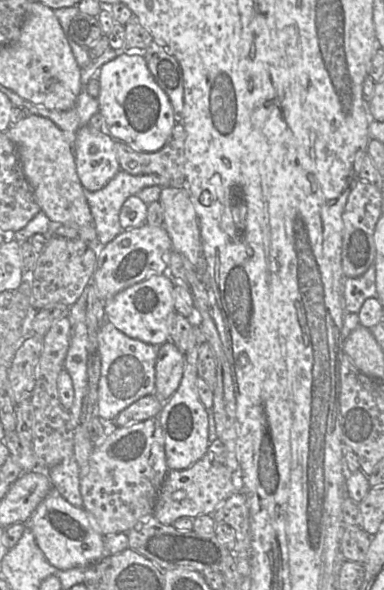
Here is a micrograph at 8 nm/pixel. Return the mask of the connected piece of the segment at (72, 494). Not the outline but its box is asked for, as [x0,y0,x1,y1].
[46,455,83,508]

